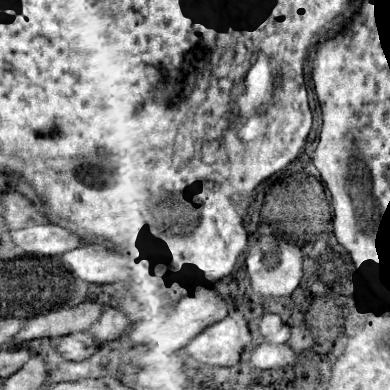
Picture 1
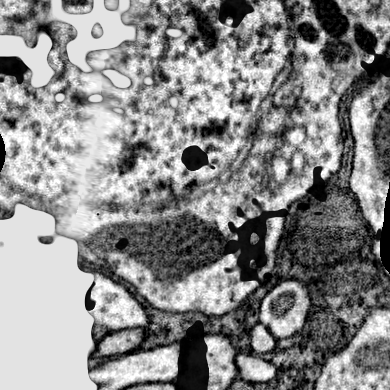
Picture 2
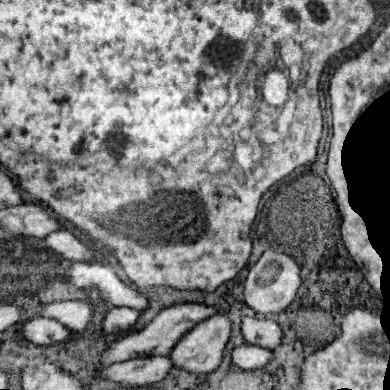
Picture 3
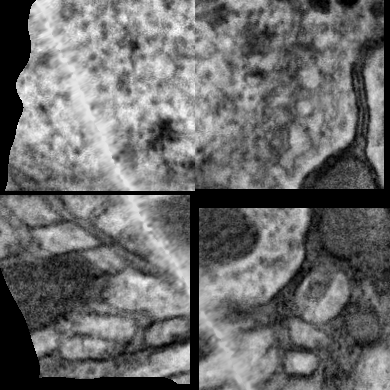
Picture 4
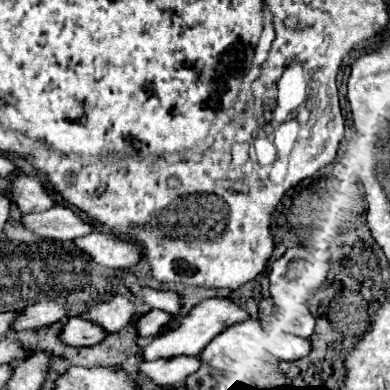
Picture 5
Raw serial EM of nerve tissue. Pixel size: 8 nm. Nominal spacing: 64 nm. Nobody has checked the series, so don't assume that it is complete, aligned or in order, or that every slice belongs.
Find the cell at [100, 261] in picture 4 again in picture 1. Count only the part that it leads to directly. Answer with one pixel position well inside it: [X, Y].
[96, 263]

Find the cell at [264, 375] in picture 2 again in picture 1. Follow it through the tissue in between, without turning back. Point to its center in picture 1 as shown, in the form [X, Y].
[269, 356]

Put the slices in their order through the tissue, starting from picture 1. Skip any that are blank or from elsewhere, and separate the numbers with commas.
1, 5, 3, 4, 2

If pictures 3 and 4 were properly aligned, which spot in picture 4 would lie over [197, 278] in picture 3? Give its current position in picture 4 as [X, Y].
[252, 287]

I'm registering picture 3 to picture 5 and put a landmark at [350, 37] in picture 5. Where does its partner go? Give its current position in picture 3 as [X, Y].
[331, 34]

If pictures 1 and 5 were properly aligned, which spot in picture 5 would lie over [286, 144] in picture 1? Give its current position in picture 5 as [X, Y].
[316, 149]

